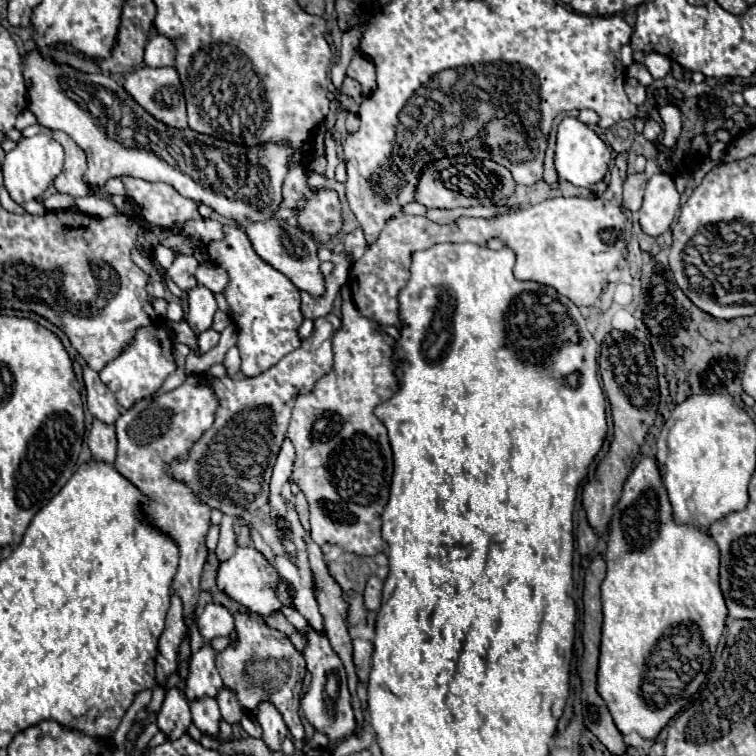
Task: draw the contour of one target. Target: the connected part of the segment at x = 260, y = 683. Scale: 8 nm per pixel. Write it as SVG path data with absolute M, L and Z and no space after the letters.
M236 613L236 645L226 647L216 657L216 667L222 675L224 687L232 689L246 713L252 713L260 701L270 699L276 709L282 713L290 733L294 739L304 739L304 725L298 715L300 709L300 695L302 695L302 683L306 675L306 663L302 653L292 645L292 641L262 623L260 619L252 619L248 613Z

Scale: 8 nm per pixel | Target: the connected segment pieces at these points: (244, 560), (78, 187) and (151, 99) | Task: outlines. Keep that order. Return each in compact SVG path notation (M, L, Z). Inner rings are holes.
M238 547L230 559L222 561L216 583L220 591L226 591L228 597L232 597L234 601L248 607L248 611L254 611L258 615L270 615L282 605L292 605L292 595L290 595L288 585L278 579L276 569L254 547L246 547L246 549Z
M56 131L58 141L64 147L66 159L64 159L64 169L60 173L60 177L56 179L54 187L60 193L70 193L74 197L86 197L86 195L104 195L100 191L100 187L96 185L88 185L88 181L84 181L84 171L86 171L86 153L66 135Z
M140 67L128 75L124 89L158 121L186 127L186 103L176 67Z

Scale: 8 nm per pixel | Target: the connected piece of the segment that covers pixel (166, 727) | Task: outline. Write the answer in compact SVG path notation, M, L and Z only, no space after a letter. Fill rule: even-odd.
M170 687L166 691L166 699L162 703L162 709L156 721L158 721L160 731L164 731L168 739L178 739L192 723L188 699L182 695L178 687Z

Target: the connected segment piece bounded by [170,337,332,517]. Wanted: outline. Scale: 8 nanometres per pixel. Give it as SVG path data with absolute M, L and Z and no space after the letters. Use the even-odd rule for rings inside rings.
M308 337L296 351L284 355L274 367L270 367L268 371L264 371L258 377L218 379L216 385L212 387L212 391L216 393L216 397L220 401L218 411L216 411L216 421L210 427L210 431L206 431L202 435L202 439L194 443L194 447L190 449L190 459L174 463L170 467L172 475L180 481L186 481L190 485L190 489L202 501L206 501L212 509L220 509L222 513L232 515L232 517L240 517L248 509L258 509L258 507L266 505L272 465L276 463L280 445L286 437L286 429L288 429L288 423L292 417L294 399L302 389L304 391L312 389L316 379L322 377L326 371L330 371L330 367L332 367L332 337L324 339L320 343L320 347L314 347L312 337Z

